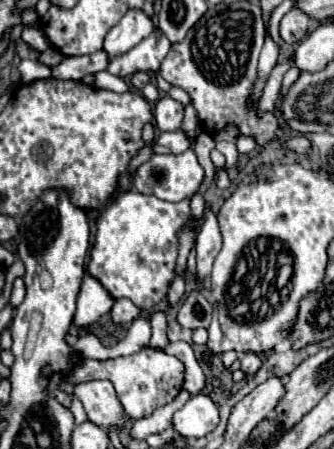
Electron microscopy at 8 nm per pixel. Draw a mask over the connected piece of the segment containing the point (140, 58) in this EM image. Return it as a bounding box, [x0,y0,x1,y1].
[107,29,171,79]

